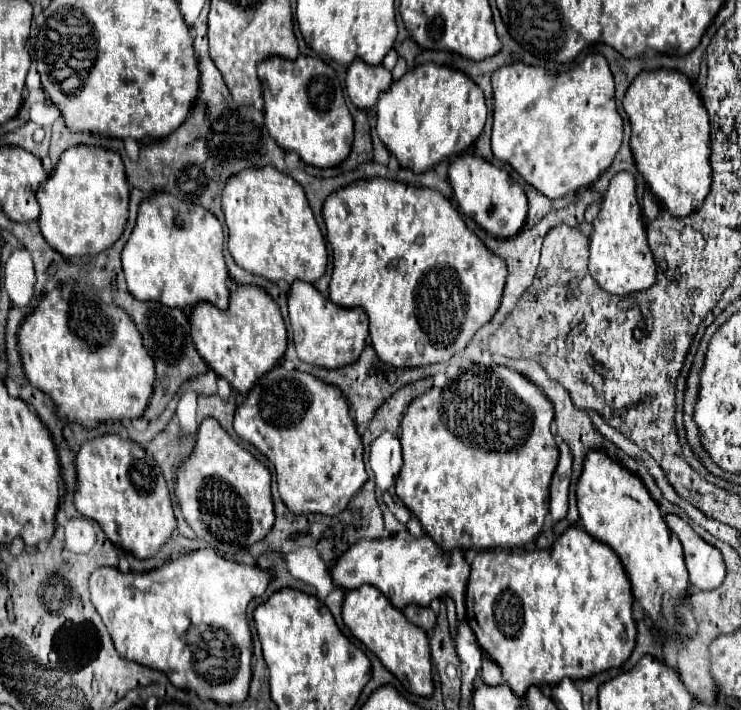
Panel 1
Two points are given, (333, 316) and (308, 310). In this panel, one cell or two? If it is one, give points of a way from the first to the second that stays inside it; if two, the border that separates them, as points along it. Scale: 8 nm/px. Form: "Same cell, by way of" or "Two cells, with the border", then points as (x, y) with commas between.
Same cell, by way of (334, 314)

